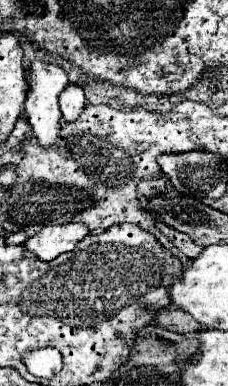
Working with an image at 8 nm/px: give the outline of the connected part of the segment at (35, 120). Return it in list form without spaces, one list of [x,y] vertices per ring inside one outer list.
[[[34,61],[26,73],[30,93],[26,93],[24,111],[38,141],[46,147],[58,141],[62,113],[58,109],[58,95],[68,85],[66,71],[48,61]]]

